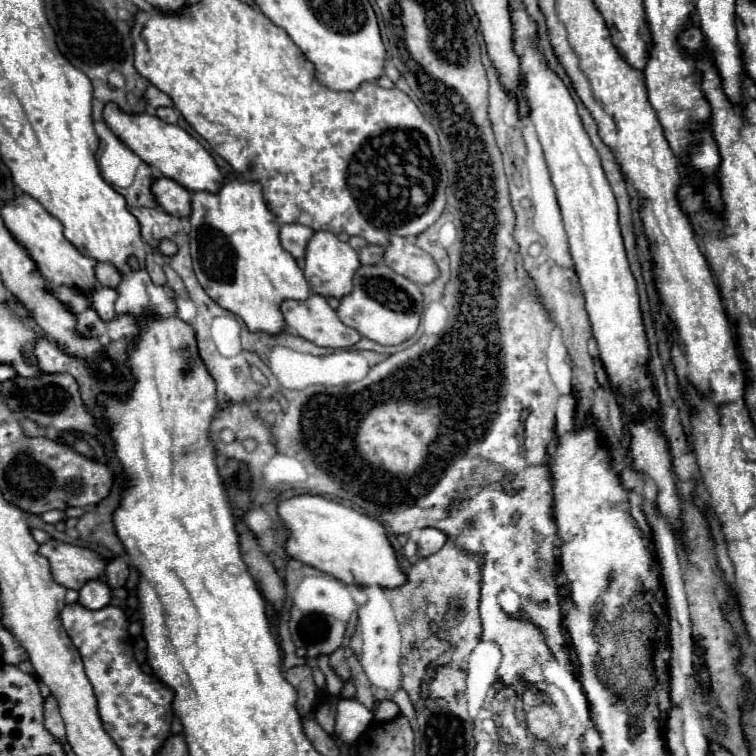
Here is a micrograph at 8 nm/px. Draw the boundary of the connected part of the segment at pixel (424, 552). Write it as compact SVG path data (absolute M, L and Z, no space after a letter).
M423 528L419 534L419 556L429 556L435 554L443 544L447 542L447 534L437 530L437 528Z

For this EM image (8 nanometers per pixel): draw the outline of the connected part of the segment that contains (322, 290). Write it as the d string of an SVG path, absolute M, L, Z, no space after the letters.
M323 230L315 232L313 238L307 244L305 278L307 278L313 294L319 294L319 296L325 296L325 298L337 298L337 300L351 294L355 270L359 270L359 266L361 266L359 254L347 242L341 242L331 232L323 232Z

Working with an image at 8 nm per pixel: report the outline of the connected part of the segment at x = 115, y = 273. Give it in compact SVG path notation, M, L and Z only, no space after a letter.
M99 262L99 264L95 266L95 272L97 272L97 280L99 280L99 284L103 284L103 286L117 288L119 282L121 282L121 274L119 274L119 270L115 270L115 266L111 266L109 262Z

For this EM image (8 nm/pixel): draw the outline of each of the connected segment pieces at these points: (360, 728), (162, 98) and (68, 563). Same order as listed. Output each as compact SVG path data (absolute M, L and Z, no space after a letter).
M339 700L337 706L337 722L335 722L335 736L345 742L347 746L353 744L373 722L373 712L367 710L357 700Z
M149 86L147 88L147 94L145 94L145 102L151 106L151 108L161 108L161 106L173 106L171 98L167 94L163 94L159 88L155 86Z
M51 540L43 544L39 552L45 558L49 558L55 582L59 582L65 588L81 590L85 582L97 580L105 574L107 560L103 560L97 552L89 548Z

